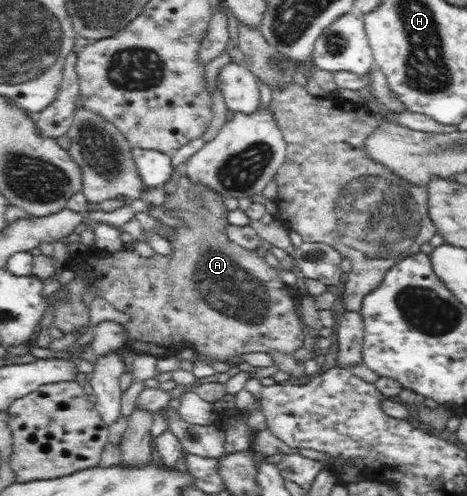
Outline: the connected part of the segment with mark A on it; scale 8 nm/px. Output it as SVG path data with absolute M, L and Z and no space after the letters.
M181 171L176 191L172 195L166 195L161 204L168 209L164 211L167 216L185 222L180 227L164 224L168 231L163 238L169 241L172 254L165 257L156 254L149 259L137 255L135 251L122 249L109 253L95 249L70 257L67 270L73 270L75 278L59 288L68 294L68 300L56 305L53 326L64 334L75 333L80 328L89 329L87 324L91 320L90 310L83 304L85 298L82 295L89 287L97 286L96 297L104 298L117 311L129 315L129 322L123 325L127 336L126 345L137 355L173 357L180 348L194 348L198 353L215 360L221 356L235 359L267 353L278 370L292 376L293 383L306 380L303 363L297 362L293 357L297 350L305 346L306 338L302 314L295 305L300 296L293 287L282 282L275 266L269 266L255 251L243 248L227 237L225 225L228 224L226 214L229 210L221 201L224 199L225 196L212 188L205 189L202 184L190 182L188 176Z

